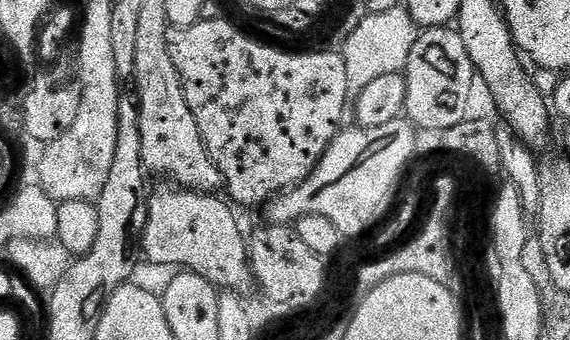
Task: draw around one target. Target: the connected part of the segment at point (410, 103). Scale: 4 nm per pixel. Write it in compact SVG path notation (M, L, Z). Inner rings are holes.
M455 28L426 29L417 36L410 51L408 68L403 72L406 79L406 103L404 113L417 130L443 131L465 121L469 102L471 80L477 72Z

